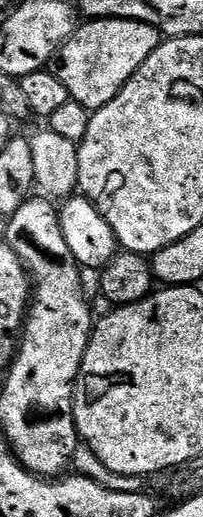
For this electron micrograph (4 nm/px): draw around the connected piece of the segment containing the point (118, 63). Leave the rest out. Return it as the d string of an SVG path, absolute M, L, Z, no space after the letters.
M95 19L82 24L53 56L51 72L66 86L72 102L94 112L121 92L123 85L140 69L143 61L155 53L163 36L151 25L143 25L139 21Z

